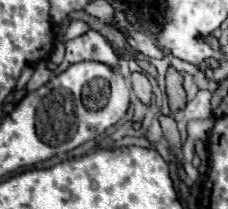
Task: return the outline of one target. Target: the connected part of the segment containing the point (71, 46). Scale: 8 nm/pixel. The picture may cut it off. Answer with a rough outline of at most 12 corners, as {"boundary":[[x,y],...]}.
{"boundary":[[96,30],[66,42],[58,72],[82,60],[118,70],[116,52]]}

